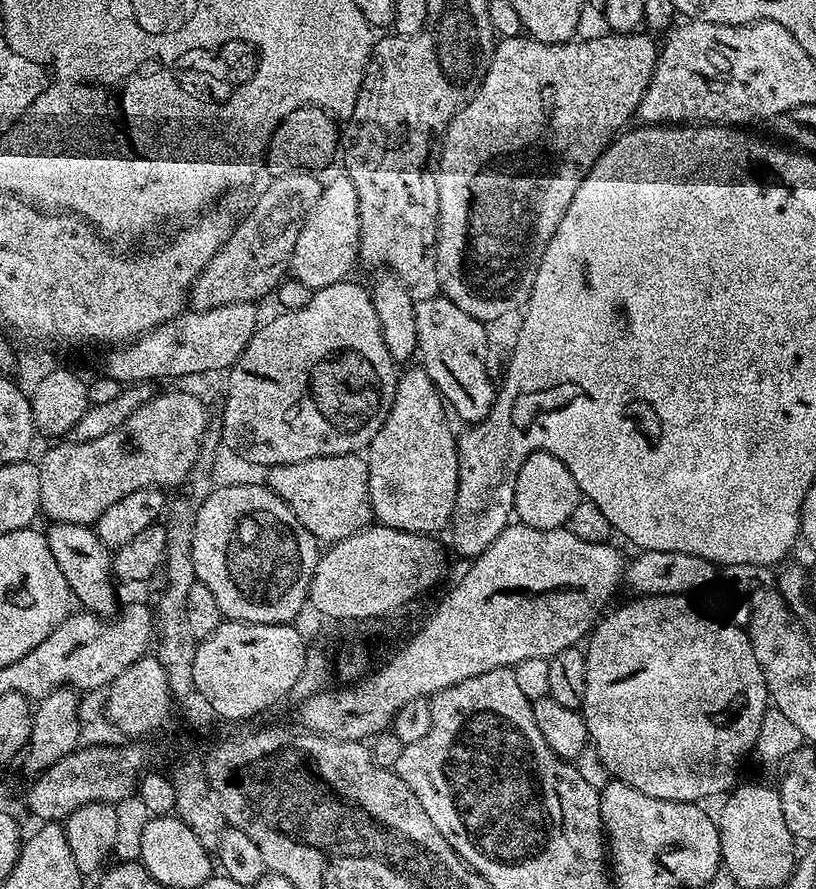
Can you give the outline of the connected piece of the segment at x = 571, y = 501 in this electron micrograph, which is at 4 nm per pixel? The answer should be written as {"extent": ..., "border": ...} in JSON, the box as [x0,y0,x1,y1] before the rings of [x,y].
{"extent":[514,452,582,530],"border":[[[532,452],[522,462],[514,490],[514,512],[519,523],[538,530],[563,528],[567,525],[570,514],[574,514],[574,506],[578,506],[581,498],[582,493],[578,482],[574,482],[574,474],[570,474],[567,466],[554,458],[554,454]]]}

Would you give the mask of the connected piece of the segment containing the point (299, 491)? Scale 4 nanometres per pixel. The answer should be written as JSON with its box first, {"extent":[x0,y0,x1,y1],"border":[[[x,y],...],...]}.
{"extent":[266,454,374,542],"border":[[[360,454],[319,456],[293,464],[271,465],[266,472],[266,487],[294,510],[294,518],[310,530],[317,542],[345,540],[369,527],[374,520],[368,462]]]}

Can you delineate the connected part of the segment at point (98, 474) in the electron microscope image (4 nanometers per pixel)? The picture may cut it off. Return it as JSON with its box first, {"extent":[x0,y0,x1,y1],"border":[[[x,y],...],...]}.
{"extent":[38,392,209,526],"border":[[[164,392],[161,396],[153,395],[137,412],[132,412],[130,418],[126,418],[121,428],[110,434],[102,434],[102,438],[81,444],[53,443],[56,445],[38,460],[42,482],[41,513],[45,517],[48,515],[48,520],[52,522],[92,526],[96,519],[106,514],[106,510],[110,510],[110,506],[114,506],[114,502],[126,498],[126,494],[134,494],[140,488],[179,489],[196,465],[196,459],[200,456],[200,444],[204,441],[209,423],[208,412],[198,397],[188,392]]]}

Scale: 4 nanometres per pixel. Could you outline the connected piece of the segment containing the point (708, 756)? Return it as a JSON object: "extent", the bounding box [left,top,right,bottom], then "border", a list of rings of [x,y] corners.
{"extent":[582,595,770,804],"border":[[[687,595],[632,598],[629,604],[624,604],[621,608],[613,607],[593,627],[586,640],[588,648],[586,647],[584,652],[586,694],[582,711],[588,727],[588,739],[591,747],[598,750],[602,762],[615,779],[634,786],[634,790],[642,790],[642,794],[650,794],[650,798],[694,804],[704,802],[707,796],[716,796],[719,792],[727,793],[737,783],[736,771],[739,770],[744,755],[747,752],[749,755],[755,749],[756,739],[762,726],[762,718],[770,707],[770,697],[766,678],[762,674],[762,666],[758,666],[758,658],[754,658],[754,646],[750,642],[747,631],[737,628],[731,622],[725,622],[723,619],[715,620],[714,617],[699,612],[688,600],[691,599]]]}

